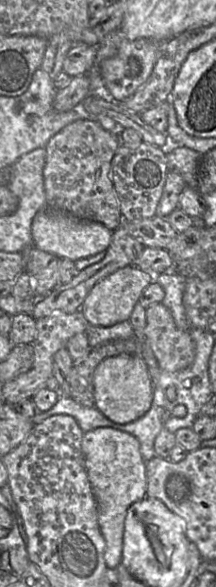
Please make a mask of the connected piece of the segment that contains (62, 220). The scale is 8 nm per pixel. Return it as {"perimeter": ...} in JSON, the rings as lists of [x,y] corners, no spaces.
{"perimeter":[[[47,207],[39,210],[32,222],[32,238],[34,246],[60,258],[73,261],[87,258],[102,251],[107,251],[113,231],[99,222],[79,219],[62,211]]]}

